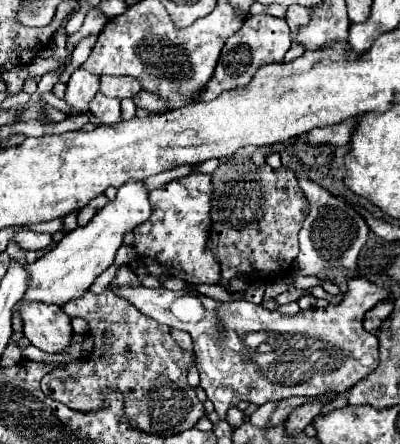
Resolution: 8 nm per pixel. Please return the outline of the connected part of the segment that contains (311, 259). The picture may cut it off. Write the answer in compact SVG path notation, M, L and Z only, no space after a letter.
M298 175L298 185L304 191L310 213L300 229L300 253L292 263L294 275L326 275L334 281L342 291L348 289L348 281L358 273L358 255L368 239L368 225L364 217L348 203L332 197L326 189L312 183L310 179Z

